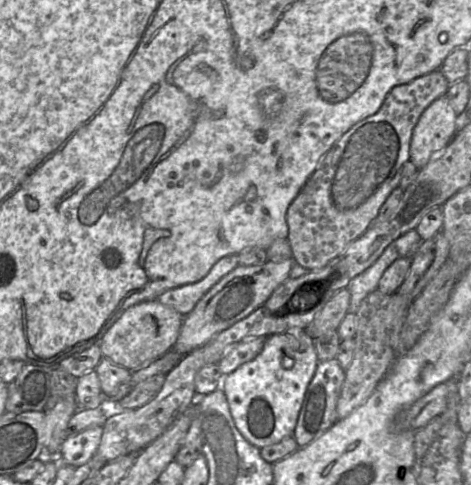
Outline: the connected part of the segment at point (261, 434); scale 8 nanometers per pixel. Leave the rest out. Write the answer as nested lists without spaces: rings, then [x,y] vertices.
[[[290,329],[266,337],[262,351],[253,360],[223,377],[221,389],[226,396],[234,424],[248,442],[261,449],[293,435],[305,392],[318,362],[313,339],[305,329]]]

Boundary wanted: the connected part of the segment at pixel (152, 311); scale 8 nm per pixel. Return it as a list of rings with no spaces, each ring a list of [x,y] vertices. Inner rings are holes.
[[[157,300],[142,302],[127,308],[103,337],[95,344],[112,363],[134,371],[164,355],[175,344],[184,316]]]

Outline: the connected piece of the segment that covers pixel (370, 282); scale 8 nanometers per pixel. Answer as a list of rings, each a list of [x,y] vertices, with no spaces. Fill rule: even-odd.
[[[391,244],[376,262],[350,281],[347,287],[350,292],[348,312],[353,314],[357,312],[363,299],[378,288],[385,270],[399,257],[396,246]]]

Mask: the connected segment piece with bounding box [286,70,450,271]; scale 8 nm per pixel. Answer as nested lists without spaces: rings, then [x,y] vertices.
[[[440,70],[395,86],[387,94],[378,112],[356,123],[331,147],[286,213],[287,239],[294,263],[307,271],[322,269],[372,225],[388,196],[399,187],[403,166],[410,160],[412,133],[421,114],[433,101],[445,96],[449,87]]]

